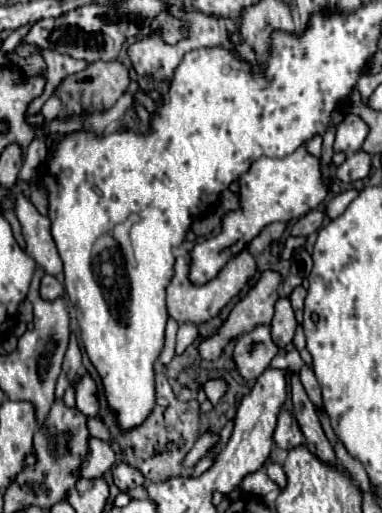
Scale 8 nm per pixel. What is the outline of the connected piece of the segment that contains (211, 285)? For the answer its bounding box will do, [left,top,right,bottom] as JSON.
[167,247,255,323]

